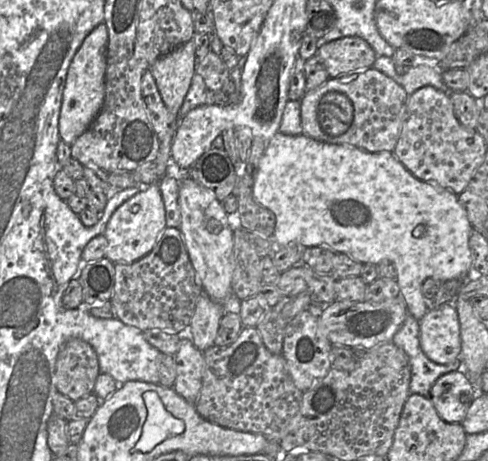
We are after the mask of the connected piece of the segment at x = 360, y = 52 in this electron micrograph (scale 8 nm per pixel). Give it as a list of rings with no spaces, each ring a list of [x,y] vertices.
[[[359,36],[327,42],[318,47],[316,55],[322,59],[330,78],[370,68],[377,58],[371,45]]]

